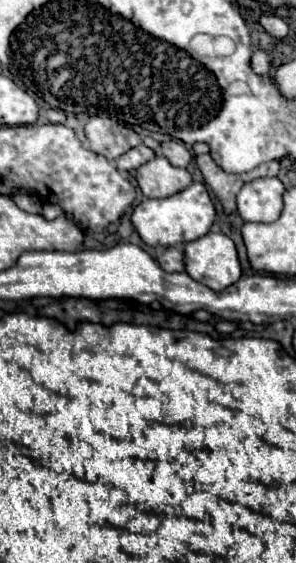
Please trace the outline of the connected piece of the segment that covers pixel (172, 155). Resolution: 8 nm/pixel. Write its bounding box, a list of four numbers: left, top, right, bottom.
[161,140,191,168]

